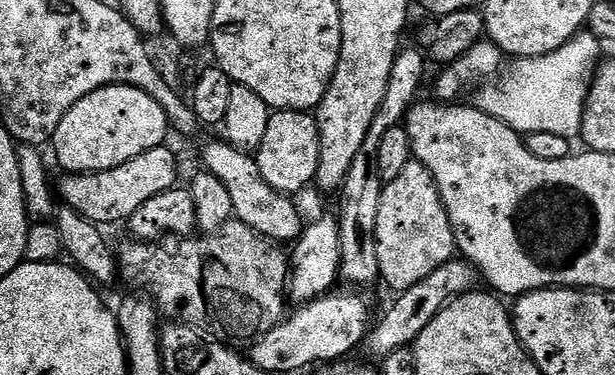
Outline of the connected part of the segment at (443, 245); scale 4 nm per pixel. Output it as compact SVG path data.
M421 164L403 166L403 174L382 187L373 242L377 246L380 279L386 280L397 294L406 292L415 282L422 283L427 274L454 259L453 227L432 174Z

